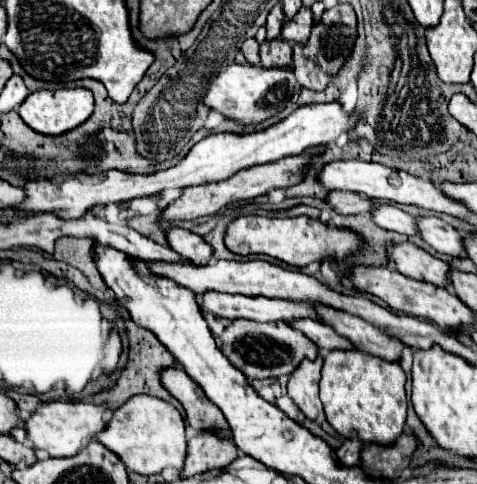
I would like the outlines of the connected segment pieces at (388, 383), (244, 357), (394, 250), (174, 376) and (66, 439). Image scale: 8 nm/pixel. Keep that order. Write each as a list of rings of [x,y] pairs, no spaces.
[[[330,350],[320,378],[320,400],[326,420],[342,434],[356,434],[362,442],[390,444],[404,432],[406,422],[406,374],[400,362],[388,362],[360,350]]]
[[[234,320],[220,334],[222,354],[248,378],[278,378],[292,374],[296,366],[308,356],[316,358],[318,348],[302,332],[290,328],[286,322],[252,322],[252,320]]]
[[[406,242],[388,248],[388,254],[396,262],[400,274],[414,280],[430,282],[438,288],[450,286],[450,264],[428,254],[426,250]]]
[[[162,368],[160,372],[162,386],[184,406],[186,420],[196,432],[214,428],[222,436],[230,434],[226,418],[206,398],[204,390],[182,368]]]
[[[48,402],[26,420],[26,430],[30,440],[34,442],[34,448],[46,450],[50,456],[74,456],[78,454],[78,450],[96,440],[96,436],[106,428],[106,412],[106,402],[94,406],[86,402]]]

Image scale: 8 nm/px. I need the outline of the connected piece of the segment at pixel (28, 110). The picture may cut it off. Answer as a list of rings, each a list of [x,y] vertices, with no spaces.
[[[60,88],[60,90],[36,90],[20,104],[18,114],[32,128],[42,134],[62,134],[78,124],[82,124],[94,108],[94,96],[88,88]]]

